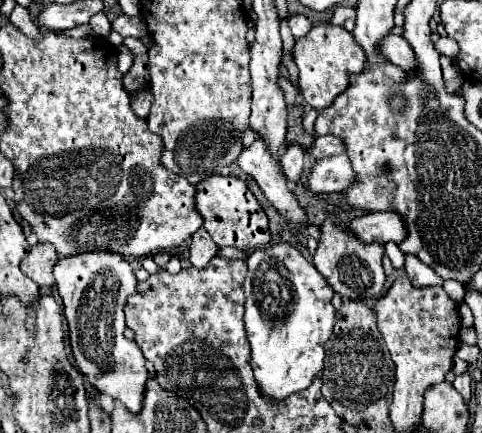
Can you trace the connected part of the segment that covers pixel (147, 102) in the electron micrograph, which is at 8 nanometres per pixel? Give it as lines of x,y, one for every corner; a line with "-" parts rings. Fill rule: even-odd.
146,91
146,93
136,93
132,95
132,101
130,101
134,113
138,117
146,117
150,113
150,105
152,105
152,93

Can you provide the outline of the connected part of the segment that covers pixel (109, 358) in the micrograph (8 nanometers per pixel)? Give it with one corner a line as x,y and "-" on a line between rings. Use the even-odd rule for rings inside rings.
94,251
58,259
54,265
54,279
56,291
64,303
76,367
98,393
106,393
118,399
130,413
138,413
142,409
144,385
150,377
150,369
136,341
124,337
124,305
128,295
136,293
138,283
134,269
118,253

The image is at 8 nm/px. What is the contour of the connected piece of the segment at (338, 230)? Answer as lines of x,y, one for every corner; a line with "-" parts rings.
328,217
320,231
320,243
314,253
314,267
326,277
336,293
350,301
374,301
384,287
386,275
382,269
384,247
380,243
360,243
354,233
344,225
338,225
334,217

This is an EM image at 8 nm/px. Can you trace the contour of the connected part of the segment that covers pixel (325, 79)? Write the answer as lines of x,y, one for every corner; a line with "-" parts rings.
332,23
314,25
306,37
296,39
292,47
294,63
298,67
298,87
304,101
314,109
328,107
336,95
348,87
348,73
360,73
366,65
364,51
356,45
350,31

